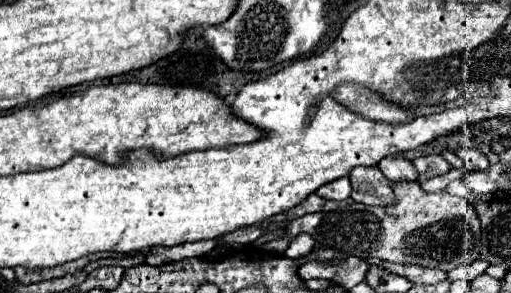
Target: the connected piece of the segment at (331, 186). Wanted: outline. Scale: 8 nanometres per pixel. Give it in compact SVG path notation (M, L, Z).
M343 176L339 180L333 180L325 186L321 186L317 190L317 194L321 198L327 198L327 200L345 200L351 196L351 182L349 182L349 176Z

